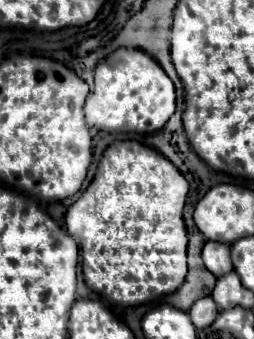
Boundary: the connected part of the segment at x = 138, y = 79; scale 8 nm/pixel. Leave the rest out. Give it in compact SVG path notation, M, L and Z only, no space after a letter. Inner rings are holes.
M116 49L94 69L94 91L86 99L86 123L108 133L160 131L176 110L175 86L158 61L142 49Z

